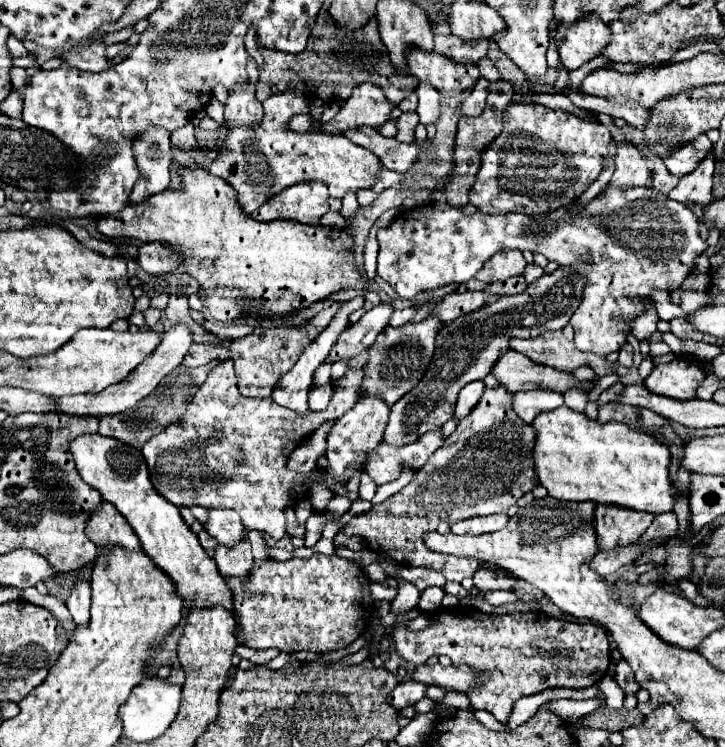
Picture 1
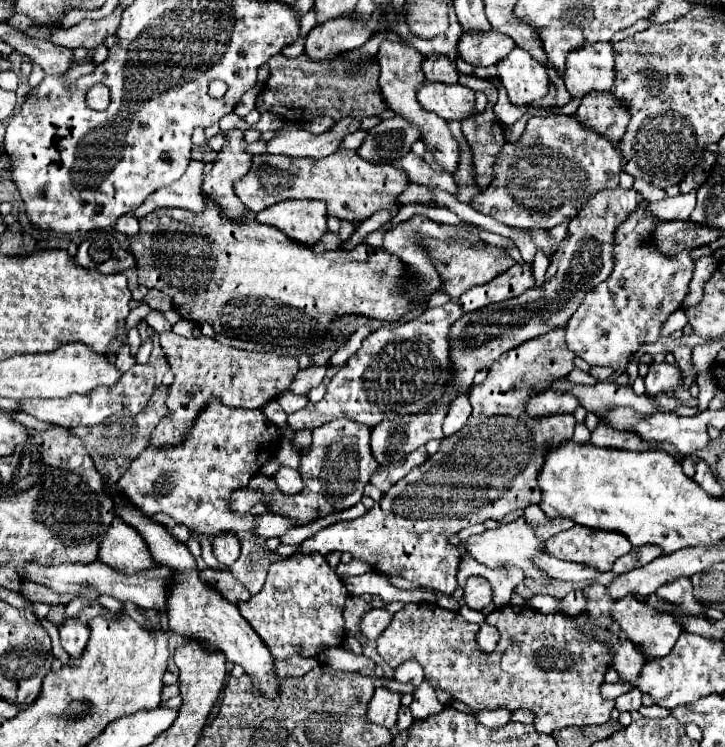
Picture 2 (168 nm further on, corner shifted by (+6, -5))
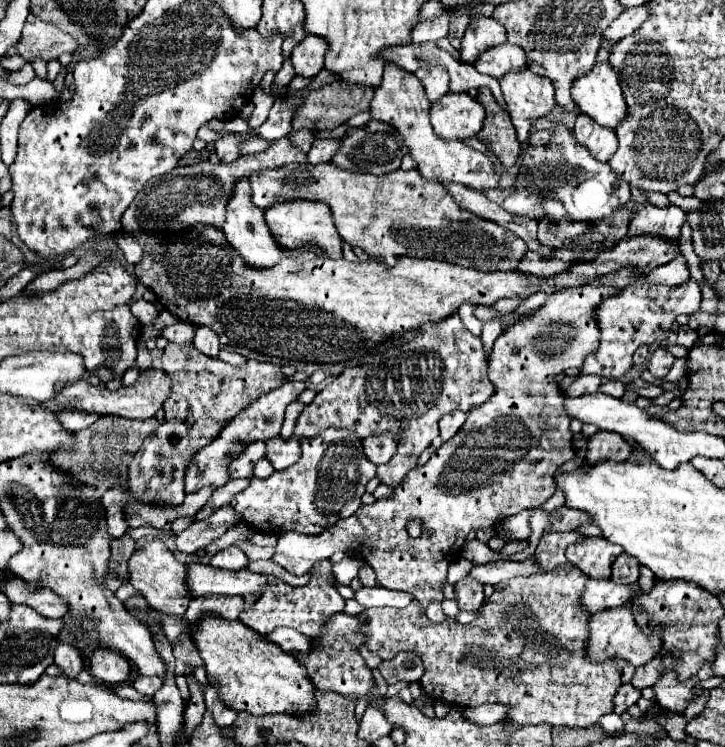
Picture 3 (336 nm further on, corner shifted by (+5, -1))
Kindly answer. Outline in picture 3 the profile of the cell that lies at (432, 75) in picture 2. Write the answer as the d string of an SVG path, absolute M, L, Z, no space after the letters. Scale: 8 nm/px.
M422 67L416 71L416 77L424 83L430 101L436 101L448 91L448 73L442 67Z

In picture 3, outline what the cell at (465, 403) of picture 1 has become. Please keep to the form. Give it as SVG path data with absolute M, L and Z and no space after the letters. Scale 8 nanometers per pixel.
M452 411L448 415L444 415L440 419L440 437L444 441L448 441L450 437L454 437L458 433L458 429L464 425L466 421L466 413L464 411Z

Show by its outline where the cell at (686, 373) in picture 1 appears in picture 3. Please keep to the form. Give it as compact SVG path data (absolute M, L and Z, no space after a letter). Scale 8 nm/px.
M658 347L658 349L654 351L650 363L648 363L648 371L650 371L656 379L664 379L664 377L668 375L672 363L674 363L674 355L672 355L670 351Z

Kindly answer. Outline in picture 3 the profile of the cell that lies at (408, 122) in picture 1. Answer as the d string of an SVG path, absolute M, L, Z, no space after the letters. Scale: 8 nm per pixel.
M368 121L364 127L352 127L346 131L346 135L342 139L342 147L332 157L332 163L342 169L350 169L350 171L358 171L358 173L382 175L382 173L396 171L406 153L408 153L406 143L394 127L390 127L388 123L382 123L382 121Z

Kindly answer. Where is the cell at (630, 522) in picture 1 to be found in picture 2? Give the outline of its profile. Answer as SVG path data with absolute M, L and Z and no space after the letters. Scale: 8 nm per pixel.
M575 525L543 543L543 550L557 559L589 565L601 573L611 571L617 557L631 551L631 543L619 535Z

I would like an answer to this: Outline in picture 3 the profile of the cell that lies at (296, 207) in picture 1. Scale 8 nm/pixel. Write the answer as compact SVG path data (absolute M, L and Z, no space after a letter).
M280 201L264 209L264 219L270 231L274 233L274 239L284 245L286 249L300 249L300 247L320 247L328 257L342 257L342 241L334 227L334 221L330 217L330 207L326 203L316 201Z

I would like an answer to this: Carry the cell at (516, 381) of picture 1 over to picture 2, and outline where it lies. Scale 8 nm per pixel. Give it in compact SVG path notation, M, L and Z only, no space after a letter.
M557 379L553 381L553 385L549 389L559 389L559 391L571 391L575 397L579 397L581 405L591 411L591 413L607 413L611 409L617 409L617 407L633 407L635 411L643 413L643 415L649 415L649 413L655 413L659 411L653 403L653 399L649 395L643 395L643 397L637 397L633 393L631 387L619 387L617 383L607 383L607 381L599 381L595 383L593 387L585 387L585 385L571 385L569 381L565 379Z

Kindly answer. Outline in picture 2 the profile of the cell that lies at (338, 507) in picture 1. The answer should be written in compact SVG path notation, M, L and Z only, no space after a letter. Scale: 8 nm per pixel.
M265 513L265 515L261 515L257 519L257 529L253 529L253 535L255 537L263 537L263 539L279 537L291 527L295 527L295 523L291 519L275 515L275 513Z

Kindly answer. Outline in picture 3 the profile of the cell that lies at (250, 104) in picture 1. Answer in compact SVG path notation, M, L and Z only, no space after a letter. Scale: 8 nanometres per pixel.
M238 179L232 187L232 197L226 205L226 223L222 227L228 243L246 259L246 263L250 265L260 265L260 267L272 267L282 259L282 249L276 243L276 239L272 237L270 229L266 227L264 221L264 213L262 209L254 207L250 201L250 185L248 179Z

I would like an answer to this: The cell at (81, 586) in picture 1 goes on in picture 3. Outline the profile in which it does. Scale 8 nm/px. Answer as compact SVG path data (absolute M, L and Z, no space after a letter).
M58 643L54 651L54 663L62 669L66 677L76 677L84 669L84 657L82 653L68 643Z

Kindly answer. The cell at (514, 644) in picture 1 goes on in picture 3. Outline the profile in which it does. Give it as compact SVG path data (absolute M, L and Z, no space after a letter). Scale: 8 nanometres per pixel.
M546 533L538 547L534 557L540 561L542 567L546 567L546 575L532 579L532 597L510 597L504 591L494 591L494 595L488 599L486 609L482 615L468 623L460 625L456 619L446 617L442 623L432 623L424 613L418 601L412 599L412 603L404 609L394 607L372 607L362 611L358 617L364 621L364 631L368 635L366 647L380 655L382 659L390 659L400 651L412 651L416 653L424 663L424 675L420 679L420 685L424 693L430 699L440 699L450 705L460 707L472 707L472 705L484 705L484 703L508 703L510 713L503 719L509 729L524 725L570 725L570 727L590 727L598 723L598 719L606 713L614 711L614 695L618 693L622 685L622 673L618 669L618 659L610 657L604 663L592 663L586 655L588 651L588 623L592 615L586 615L586 609L582 607L582 593L584 585L590 579L586 573L576 569L568 563L564 557L564 549L568 543L580 539L582 535L572 533Z

